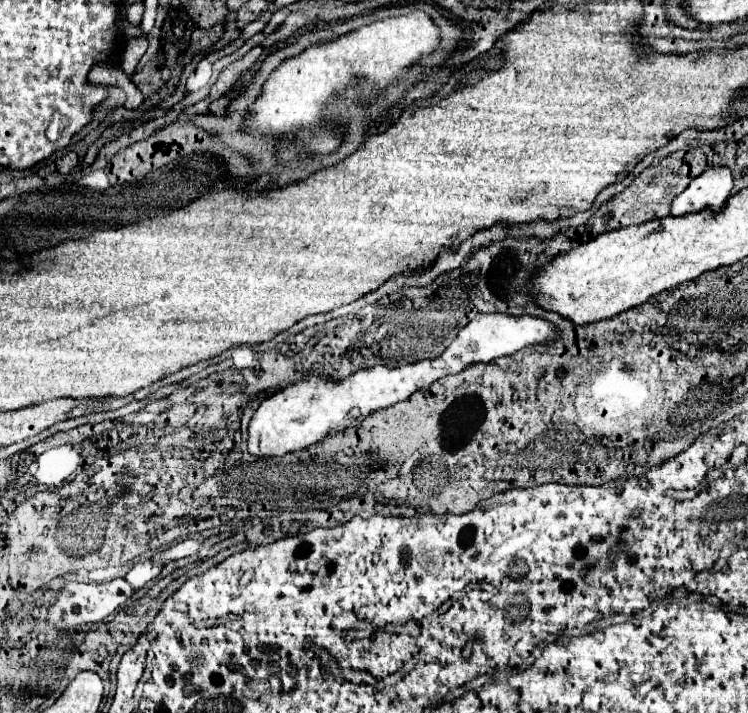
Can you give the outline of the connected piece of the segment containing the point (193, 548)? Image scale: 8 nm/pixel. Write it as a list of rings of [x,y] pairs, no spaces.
[[[187,539],[187,540],[184,540],[184,541],[180,542],[180,543],[178,543],[178,544],[176,544],[176,545],[170,547],[169,549],[165,550],[165,551],[168,551],[168,553],[170,553],[170,557],[172,557],[172,559],[170,559],[170,561],[154,561],[154,563],[158,563],[158,564],[162,563],[162,564],[166,565],[166,564],[168,564],[168,563],[171,562],[171,561],[178,560],[178,559],[181,559],[181,558],[184,558],[184,557],[188,557],[188,556],[195,555],[195,554],[197,554],[197,553],[199,552],[200,548],[201,548],[201,545],[200,545],[199,543],[197,543],[196,541],[194,541],[194,540],[192,540],[192,539]]]

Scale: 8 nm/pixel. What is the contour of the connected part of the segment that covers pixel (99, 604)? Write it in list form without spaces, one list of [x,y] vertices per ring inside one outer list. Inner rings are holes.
[[[114,579],[110,583],[68,583],[50,607],[50,623],[62,631],[86,623],[98,623],[106,619],[110,613],[122,609],[134,593],[136,589],[126,579]]]

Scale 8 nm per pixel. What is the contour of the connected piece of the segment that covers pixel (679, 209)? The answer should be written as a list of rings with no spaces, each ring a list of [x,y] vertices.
[[[708,167],[672,203],[670,215],[682,217],[704,209],[720,211],[732,191],[732,173],[726,167]]]

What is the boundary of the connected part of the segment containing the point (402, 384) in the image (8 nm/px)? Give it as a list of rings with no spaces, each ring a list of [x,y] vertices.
[[[480,313],[464,329],[460,329],[450,347],[432,361],[416,361],[400,367],[376,365],[366,371],[356,371],[342,381],[332,381],[326,377],[304,379],[260,403],[248,425],[248,451],[256,457],[282,457],[286,453],[306,449],[314,443],[324,441],[332,433],[360,427],[368,415],[382,411],[398,401],[404,401],[416,391],[428,389],[434,381],[450,373],[460,373],[472,363],[490,363],[498,357],[514,355],[528,345],[550,343],[554,335],[554,325],[540,317]]]

